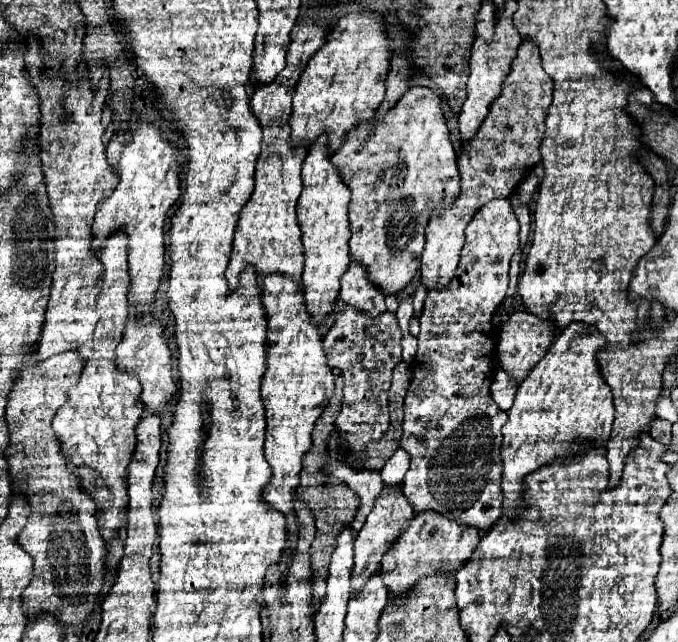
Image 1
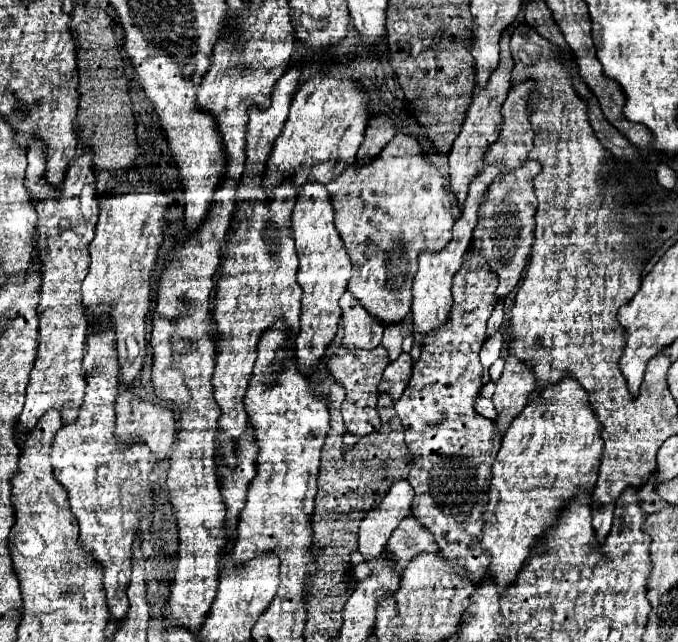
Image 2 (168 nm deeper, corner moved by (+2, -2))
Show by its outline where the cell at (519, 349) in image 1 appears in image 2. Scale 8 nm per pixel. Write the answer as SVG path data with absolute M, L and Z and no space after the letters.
M507 351L503 375L495 385L495 425L499 427L499 433L505 435L511 419L515 419L515 415L519 415L519 411L523 411L523 407L527 407L527 403L531 401L531 395L535 391L535 375L527 365L523 365L515 355Z

